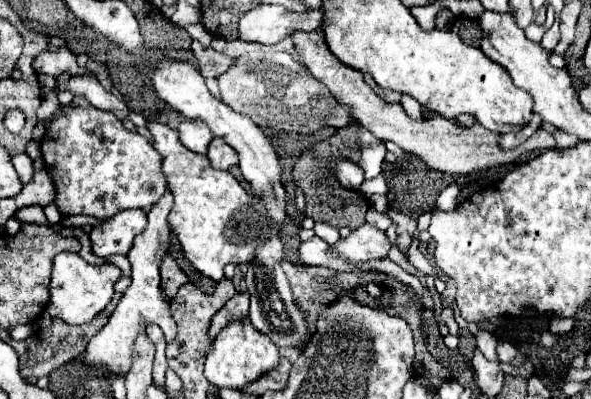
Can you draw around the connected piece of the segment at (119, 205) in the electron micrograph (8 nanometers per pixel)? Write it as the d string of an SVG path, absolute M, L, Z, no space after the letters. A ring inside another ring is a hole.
M83 97L71 101L69 111L57 113L41 139L41 153L45 159L47 173L51 175L57 189L57 209L61 215L91 215L97 219L109 219L125 209L151 209L165 191L165 175L161 173L161 155L151 147L151 143L129 129L109 111L93 109Z

